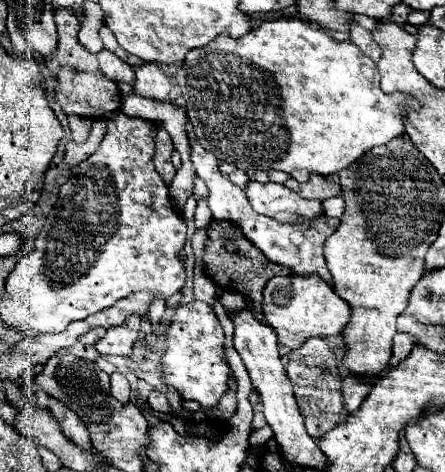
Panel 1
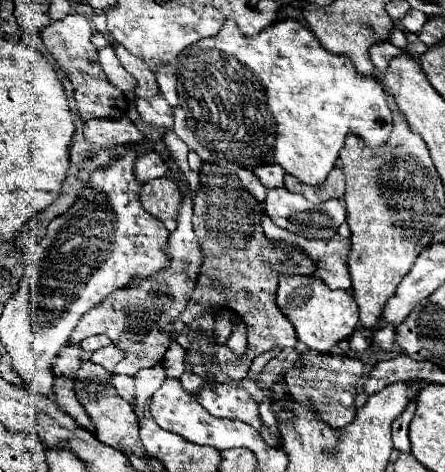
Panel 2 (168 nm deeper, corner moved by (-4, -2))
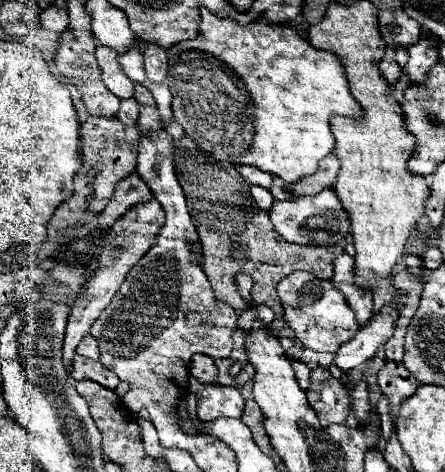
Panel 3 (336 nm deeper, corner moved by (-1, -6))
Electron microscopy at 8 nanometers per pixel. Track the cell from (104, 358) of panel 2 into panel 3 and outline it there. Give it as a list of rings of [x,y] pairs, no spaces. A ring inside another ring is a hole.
[[[74,355],[72,377],[76,381],[80,381],[80,379],[92,379],[92,381],[108,387],[108,389],[116,389],[116,385],[120,383],[120,379],[112,371],[106,371],[106,367],[102,367],[102,363],[98,363],[96,359],[82,357],[82,355]]]

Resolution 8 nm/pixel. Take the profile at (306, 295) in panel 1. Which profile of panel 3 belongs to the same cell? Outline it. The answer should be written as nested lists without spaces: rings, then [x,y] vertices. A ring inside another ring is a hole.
[[[294,271],[276,285],[276,291],[282,299],[284,319],[286,319],[288,327],[294,331],[296,339],[306,349],[334,353],[334,351],[338,351],[338,347],[342,343],[350,341],[360,327],[354,311],[346,303],[344,295],[332,285],[332,281],[318,279],[312,273]]]

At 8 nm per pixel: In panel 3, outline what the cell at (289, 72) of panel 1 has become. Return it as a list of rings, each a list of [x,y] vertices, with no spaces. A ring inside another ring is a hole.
[[[200,9],[200,13],[202,13],[200,35],[196,39],[192,39],[192,41],[182,41],[182,43],[178,43],[178,45],[174,45],[174,47],[168,49],[168,61],[170,61],[168,87],[172,91],[174,119],[184,127],[186,135],[190,139],[194,139],[206,153],[214,155],[220,161],[230,161],[234,165],[254,165],[254,167],[258,167],[262,171],[270,171],[270,173],[278,175],[286,183],[296,183],[304,175],[314,175],[314,171],[318,171],[318,167],[320,167],[320,159],[324,159],[326,155],[330,155],[334,151],[334,147],[336,147],[334,133],[330,131],[330,119],[334,115],[358,119],[364,113],[358,107],[358,101],[350,95],[346,71],[342,69],[340,59],[334,53],[330,53],[330,51],[318,51],[298,31],[294,31],[290,27],[268,25],[268,23],[250,23],[248,27],[242,27],[242,25],[238,25],[232,19],[218,19],[208,9]]]

